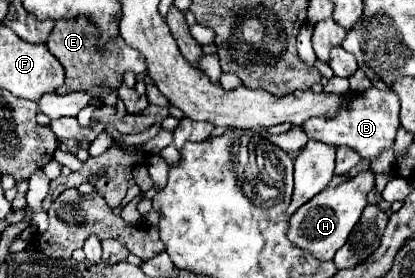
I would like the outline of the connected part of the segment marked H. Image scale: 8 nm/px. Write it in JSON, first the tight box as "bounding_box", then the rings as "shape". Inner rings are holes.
{"bounding_box":[288,170,376,260],"shape":[[[370,170],[358,172],[356,176],[348,178],[336,188],[326,188],[320,194],[316,194],[312,200],[302,204],[292,216],[290,216],[290,230],[288,238],[298,248],[304,248],[312,252],[318,260],[332,260],[336,250],[344,246],[348,234],[356,226],[362,210],[368,206],[368,194],[374,190],[376,180]]]}

